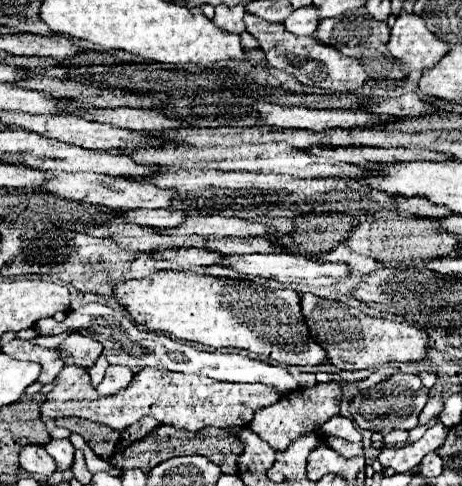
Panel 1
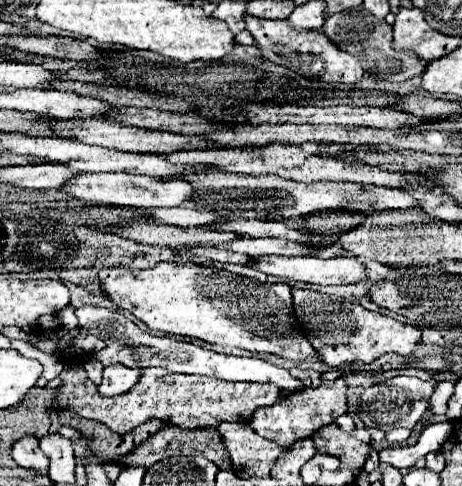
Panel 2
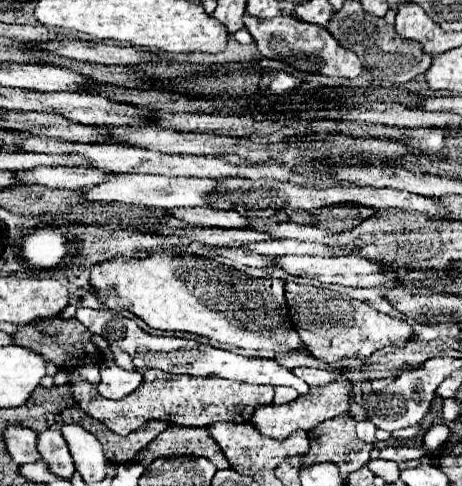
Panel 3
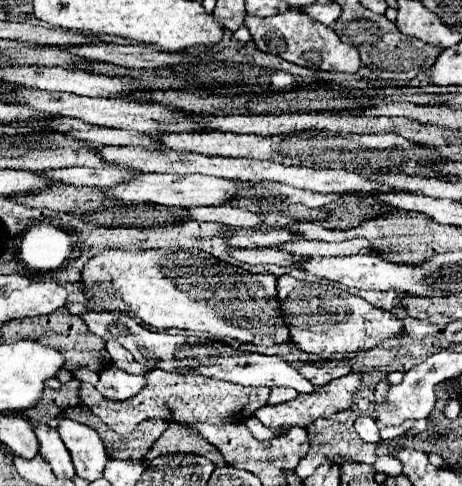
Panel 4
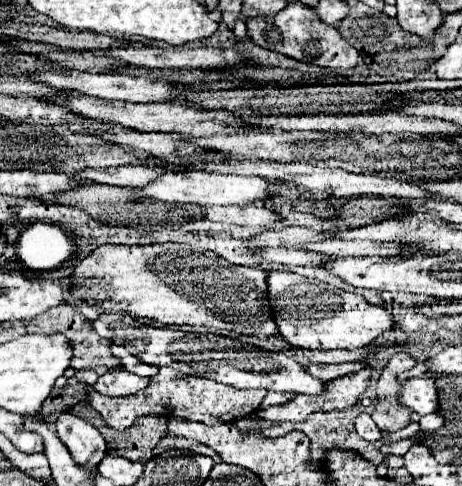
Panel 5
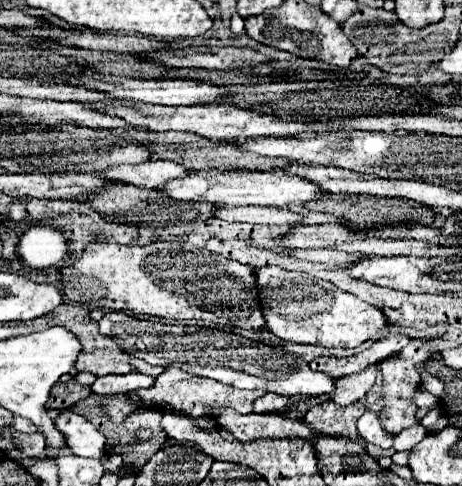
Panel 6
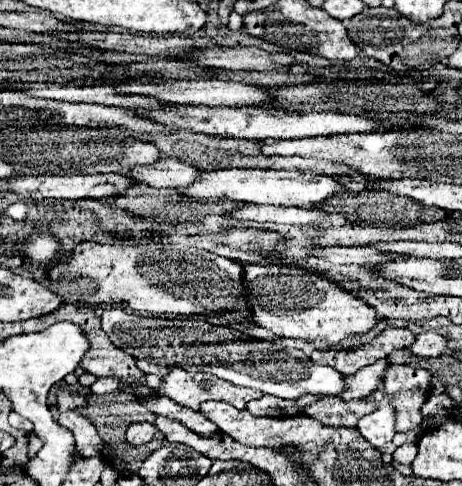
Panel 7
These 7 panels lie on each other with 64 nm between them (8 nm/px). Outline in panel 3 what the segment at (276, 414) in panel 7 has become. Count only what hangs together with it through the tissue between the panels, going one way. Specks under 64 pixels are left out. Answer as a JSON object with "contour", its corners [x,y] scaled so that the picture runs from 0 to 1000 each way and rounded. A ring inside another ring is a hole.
{"contour":[[[597,794],[597,811],[589,831],[623,831],[628,823],[641,823],[645,807],[636,798],[619,798],[619,794]]]}

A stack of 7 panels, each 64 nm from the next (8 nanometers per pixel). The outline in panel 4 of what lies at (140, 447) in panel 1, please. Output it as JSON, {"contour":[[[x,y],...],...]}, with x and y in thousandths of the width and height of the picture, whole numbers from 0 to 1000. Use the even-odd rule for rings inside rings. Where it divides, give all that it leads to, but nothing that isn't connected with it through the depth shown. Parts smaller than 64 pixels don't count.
{"contour":[[[372,868],[368,881],[355,889],[355,897],[346,897],[338,905],[338,914],[329,918],[329,926],[325,926],[325,934],[316,942],[329,947],[338,938],[368,934],[368,930],[437,934],[437,938],[455,942],[468,959],[481,959],[485,955],[485,942],[476,938],[476,930],[459,914],[450,914],[442,901],[407,889],[398,872],[381,872],[381,868]]]}

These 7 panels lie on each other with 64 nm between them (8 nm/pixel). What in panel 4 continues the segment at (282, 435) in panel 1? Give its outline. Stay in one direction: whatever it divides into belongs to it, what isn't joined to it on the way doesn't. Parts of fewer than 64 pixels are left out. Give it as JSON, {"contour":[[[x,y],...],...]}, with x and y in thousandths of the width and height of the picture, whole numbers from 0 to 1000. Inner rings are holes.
{"contour":[[[758,765],[740,778],[727,778],[719,786],[710,786],[706,794],[693,794],[684,798],[675,811],[645,811],[636,823],[628,827],[615,827],[606,835],[567,835],[550,856],[571,872],[571,877],[584,877],[584,881],[610,881],[610,877],[662,877],[671,868],[680,868],[684,860],[710,860],[727,848],[740,848],[740,844],[753,844],[762,840],[766,831],[766,815],[775,811],[784,794],[784,770],[775,765]]]}

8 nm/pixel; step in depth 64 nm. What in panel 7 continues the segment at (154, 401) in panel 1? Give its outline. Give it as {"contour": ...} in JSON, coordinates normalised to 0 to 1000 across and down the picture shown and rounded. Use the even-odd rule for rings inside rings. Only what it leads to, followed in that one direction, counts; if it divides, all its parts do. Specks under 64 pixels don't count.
{"contour":[[[390,753],[368,757],[368,770],[355,774],[355,786],[338,807],[416,844],[424,844],[442,823],[485,823],[511,840],[528,840],[537,823],[567,815],[545,798],[472,782],[446,765],[407,765]]]}

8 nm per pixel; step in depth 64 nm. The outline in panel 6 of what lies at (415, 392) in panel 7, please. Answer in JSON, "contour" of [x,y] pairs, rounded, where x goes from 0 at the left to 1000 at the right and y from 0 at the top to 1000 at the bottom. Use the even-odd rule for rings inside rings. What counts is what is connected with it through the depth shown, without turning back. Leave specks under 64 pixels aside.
{"contour":[[[896,695],[896,700],[887,700],[887,708],[872,720],[844,730],[823,747],[827,815],[831,815],[831,823],[827,823],[827,856],[831,856],[835,885],[848,889],[848,893],[861,893],[874,881],[887,881],[887,877],[905,872],[900,831],[892,831],[892,815],[896,815],[896,802],[909,798],[913,774],[900,761],[900,749],[922,745],[922,741],[931,741],[939,733],[939,720],[935,720],[939,704],[944,704],[944,695]]]}

